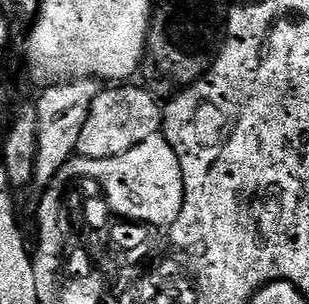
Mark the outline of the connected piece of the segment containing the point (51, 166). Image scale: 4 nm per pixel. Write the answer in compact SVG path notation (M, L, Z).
M65 81L53 83L42 90L39 101L34 102L36 109L36 159L34 188L43 191L54 180L59 171L66 167L77 153L77 139L81 139L81 127L89 117L91 105L101 92L100 82Z

